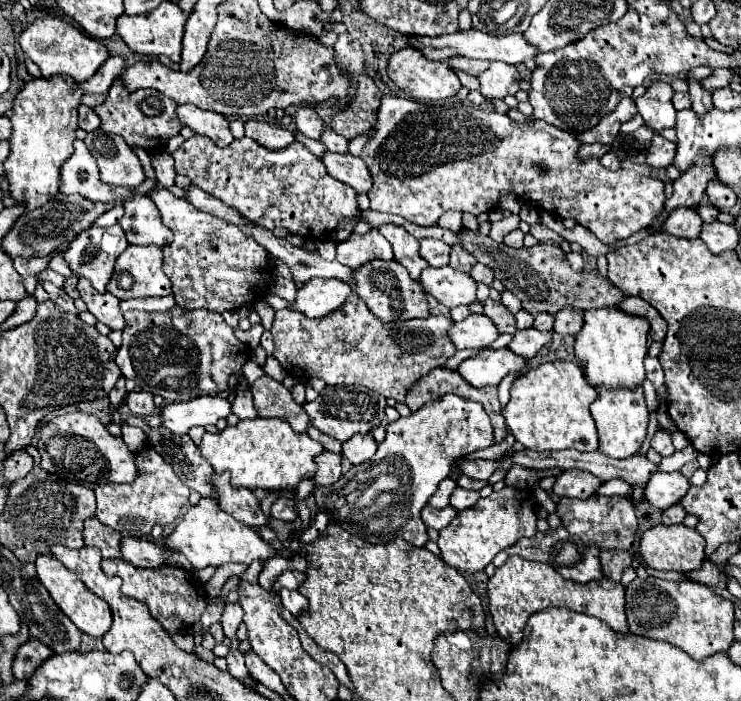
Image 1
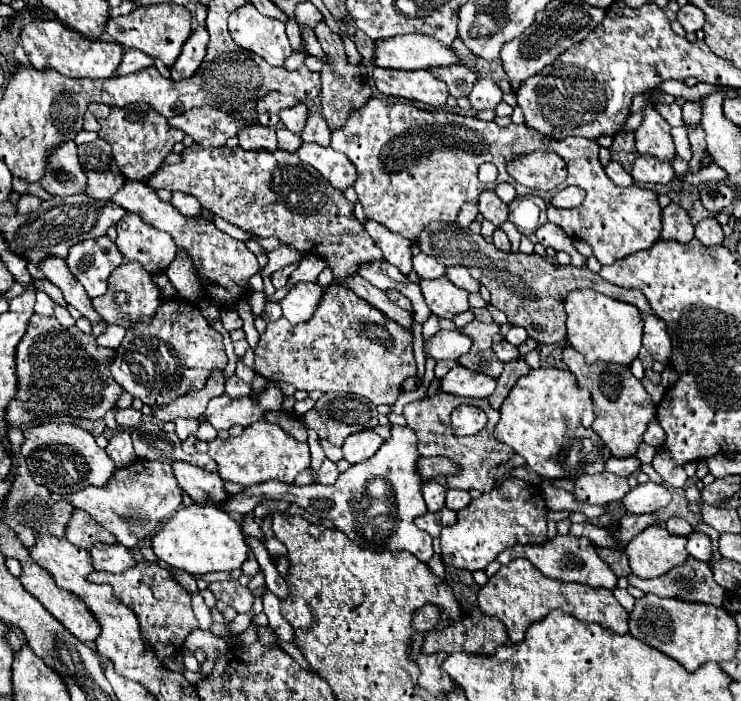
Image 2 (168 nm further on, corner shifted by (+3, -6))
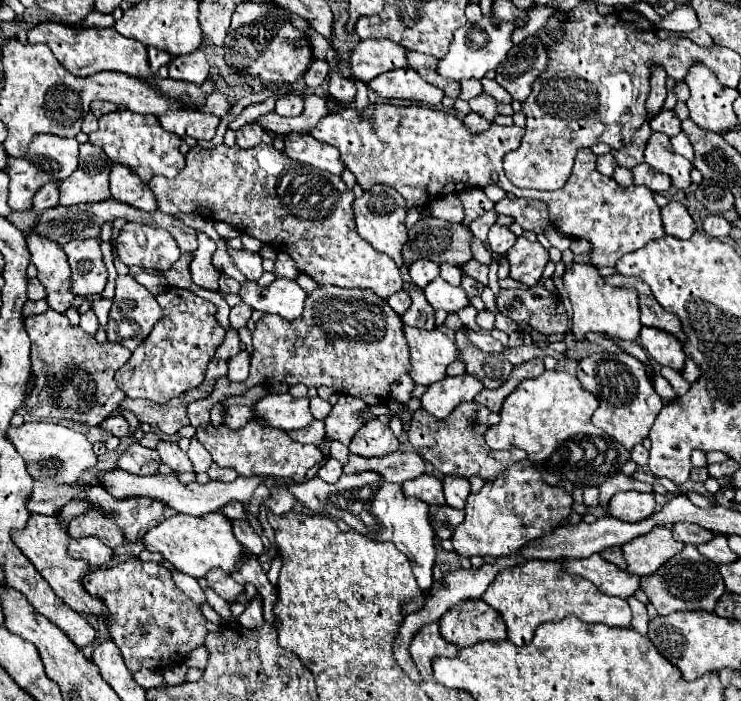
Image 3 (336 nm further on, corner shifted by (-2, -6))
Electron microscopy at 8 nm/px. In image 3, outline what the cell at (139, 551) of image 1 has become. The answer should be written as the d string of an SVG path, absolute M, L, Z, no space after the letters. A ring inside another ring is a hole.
M82 537L82 539L70 539L68 553L74 559L84 559L92 567L102 567L114 559L114 551L108 549L98 537Z

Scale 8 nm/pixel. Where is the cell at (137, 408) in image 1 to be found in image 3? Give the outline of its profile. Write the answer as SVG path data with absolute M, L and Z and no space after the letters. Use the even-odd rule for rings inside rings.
M112 415L112 417L108 417L108 421L104 421L102 427L108 429L108 431L110 431L112 435L116 435L116 437L128 435L128 429L130 429L128 421L126 421L122 415Z

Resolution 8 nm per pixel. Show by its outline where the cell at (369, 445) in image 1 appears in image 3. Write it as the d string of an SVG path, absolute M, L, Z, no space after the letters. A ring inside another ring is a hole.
M378 419L366 423L348 445L350 453L360 457L384 457L392 451L396 451L400 441L394 437L388 425L380 423Z

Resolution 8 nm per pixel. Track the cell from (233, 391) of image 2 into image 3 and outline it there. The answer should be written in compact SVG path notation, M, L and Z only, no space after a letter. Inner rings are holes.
M240 351L236 357L232 357L228 361L228 379L244 381L244 379L248 379L248 369L250 369L250 357L246 351Z

